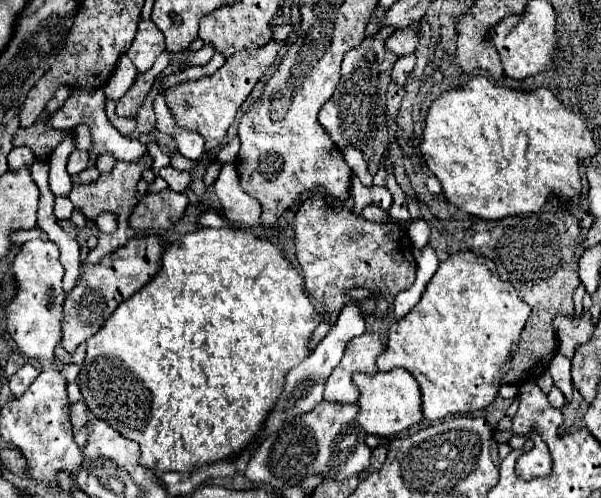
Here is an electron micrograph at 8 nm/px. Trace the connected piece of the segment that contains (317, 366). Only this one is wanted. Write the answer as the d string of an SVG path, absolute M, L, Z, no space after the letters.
M350 289L346 291L346 295L350 297L350 301L342 307L336 323L332 325L332 329L328 331L328 335L316 345L316 349L298 365L294 367L288 375L286 375L286 387L284 387L284 393L282 397L278 399L276 407L270 411L268 419L266 419L266 425L264 425L264 431L260 433L260 439L256 443L260 443L262 439L266 439L270 433L278 431L286 419L292 419L292 417L298 417L300 413L308 413L312 407L316 407L320 401L322 401L322 393L324 393L324 385L326 385L326 379L330 377L330 373L336 369L336 365L340 363L342 359L342 353L348 345L350 339L362 335L366 331L366 321L364 321L364 313L360 311L358 303L364 301L364 299L370 299L374 297L372 291L368 289Z

